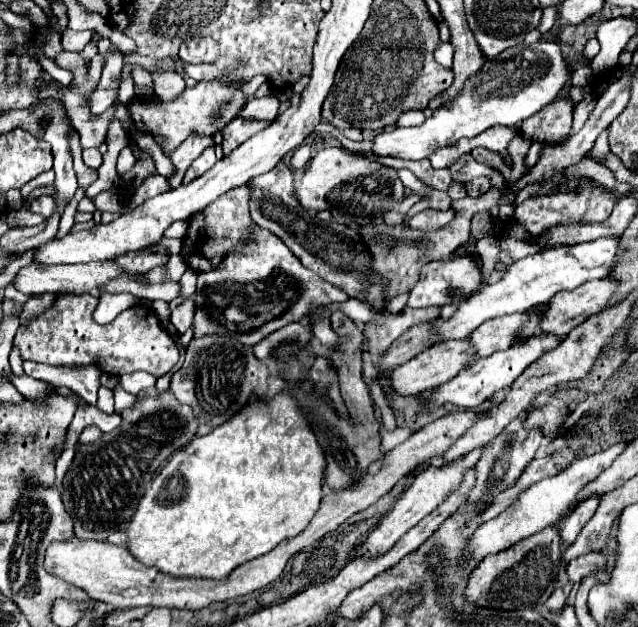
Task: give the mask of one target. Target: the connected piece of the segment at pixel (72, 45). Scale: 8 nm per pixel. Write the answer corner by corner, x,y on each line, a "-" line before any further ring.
70,28
66,30
66,34
62,34
63,49
70,52
80,52
92,37
93,30
84,30
76,32

